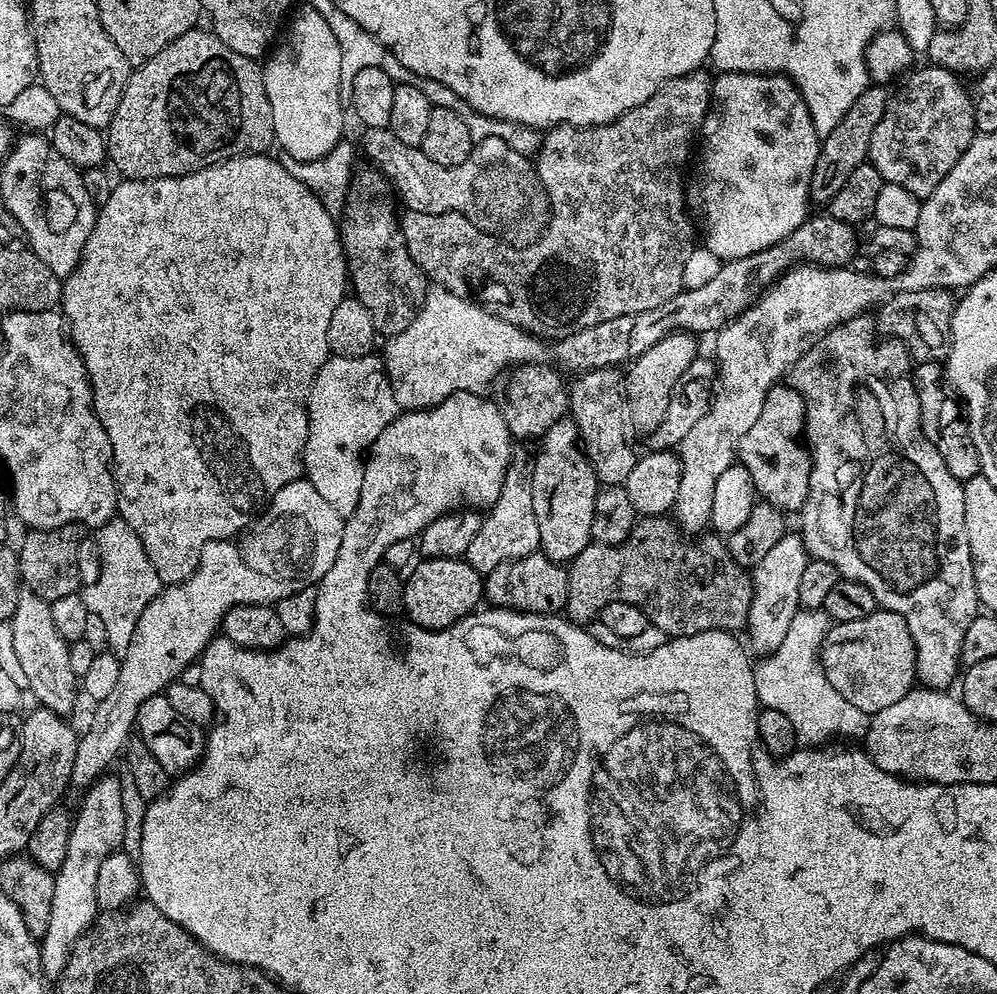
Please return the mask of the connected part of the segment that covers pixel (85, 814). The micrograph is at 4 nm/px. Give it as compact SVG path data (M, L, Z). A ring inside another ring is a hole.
M103 774L83 793L80 809L75 809L70 843L66 845L66 859L56 871L54 882L54 906L50 906L50 926L39 941L40 961L44 975L58 978L66 966L72 947L98 915L94 886L98 886L98 870L111 852L124 843L126 817L122 810L122 786L120 776Z

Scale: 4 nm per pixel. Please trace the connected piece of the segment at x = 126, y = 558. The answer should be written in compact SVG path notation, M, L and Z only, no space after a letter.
M113 518L95 529L96 548L100 551L100 573L92 585L83 589L82 595L89 613L104 627L104 636L108 639L107 651L118 657L126 654L134 638L134 626L151 600L161 590L161 582L138 534L119 518Z

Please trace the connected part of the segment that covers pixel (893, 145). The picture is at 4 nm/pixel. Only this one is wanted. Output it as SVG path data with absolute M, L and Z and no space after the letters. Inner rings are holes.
M927 66L904 81L897 92L891 93L886 114L874 126L874 135L868 143L867 163L873 164L885 182L902 186L918 198L929 196L950 174L954 162L978 135L974 122L973 97L960 85L957 73ZM912 76L912 77L911 77Z

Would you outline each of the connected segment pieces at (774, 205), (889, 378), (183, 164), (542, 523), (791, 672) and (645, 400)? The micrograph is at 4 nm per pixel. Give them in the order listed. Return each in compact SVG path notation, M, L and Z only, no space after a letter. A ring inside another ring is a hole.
M722 72L712 81L712 98L708 105L708 112L704 116L704 125L700 127L698 133L698 156L700 152L700 173L696 176L696 181L691 181L686 192L686 199L693 213L700 212L704 219L704 240L703 247L710 250L722 262L746 258L750 254L758 254L778 242L782 242L802 222L810 215L810 178L814 174L814 162L820 153L821 137L814 130L814 122L810 118L810 110L802 98L802 94L796 85L783 74L773 74L770 72Z
M865 314L850 318L845 324L840 324L837 328L825 332L823 336L813 343L811 348L805 350L802 358L798 358L798 362L788 372L787 383L791 384L792 388L804 399L804 440L812 458L810 490L808 491L808 501L804 504L802 515L799 517L799 519L801 518L801 529L799 528L799 531L803 535L804 546L808 549L808 555L811 559L830 562L830 566L834 566L840 571L843 579L862 582L862 586L866 586L866 590L870 590L870 594L874 594L877 605L883 611L902 614L902 618L906 618L906 626L910 626L910 638L914 638L914 646L916 647L917 681L925 688L948 690L957 683L958 673L962 668L960 655L962 654L963 638L966 635L966 630L969 629L970 624L974 622L978 615L980 599L978 598L978 590L974 586L974 566L970 558L970 538L966 538L964 485L958 478L954 478L954 474L950 474L950 470L946 470L946 462L942 462L942 454L938 454L938 450L934 450L934 446L928 441L926 434L922 430L920 425L920 403L916 393L916 384L912 380L913 371L914 360L910 355L909 345L899 340L881 338L878 335L878 329L873 317ZM868 500L874 504L874 508L882 508L882 506L888 508L886 504L892 502L892 538L886 536L886 540L884 540L886 544L878 546L880 550L876 550L876 560L872 560L872 566L868 566L868 562L862 562L864 554L860 552L860 542L858 542L858 538L862 538L862 544L866 544L866 538L864 538L866 520L864 518L866 518L866 510L870 508L870 506L866 506L866 504L870 504Z
M191 28L154 54L154 58L129 71L118 110L114 110L114 118L106 129L108 160L121 177L153 180L159 176L184 176L235 156L264 154L273 147L274 110L270 98L266 98L261 65L253 57L234 54L215 32L202 29Z
M565 418L554 422L554 426L550 426L550 430L546 430L544 436L539 437L538 445L540 449L537 450L536 456L534 452L534 459L532 460L532 493L534 494L534 518L538 518L538 538L540 539L539 551L544 555L550 557L552 560L561 562L570 562L578 554L582 554L582 550L586 550L588 544L593 543L592 539L592 523L594 522L594 502L596 501L596 494L598 491L598 481L592 464L588 461L588 456L585 454L580 443L580 428L577 426L575 420Z
M822 610L797 612L794 622L790 622L790 630L786 630L786 638L782 638L782 646L767 653L761 659L764 661L754 668L759 707L786 714L788 721L794 725L797 741L804 746L827 745L831 736L863 738L868 733L869 713L846 702L846 698L830 686L830 678L826 678L820 665L820 647L824 645L829 627L828 615Z
M672 332L666 338L654 342L654 346L646 350L646 354L637 356L627 365L622 376L622 387L628 409L628 423L633 429L651 434L664 421L673 386L678 378L682 378L686 366L690 366L698 358L696 340L697 337L691 332Z

